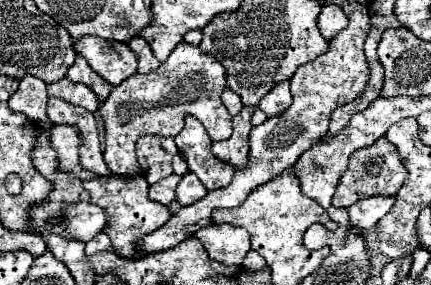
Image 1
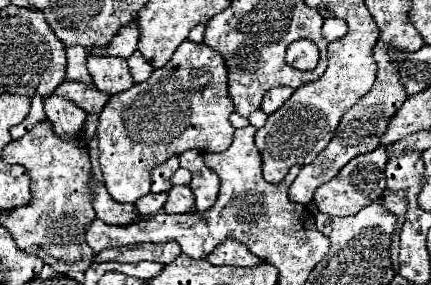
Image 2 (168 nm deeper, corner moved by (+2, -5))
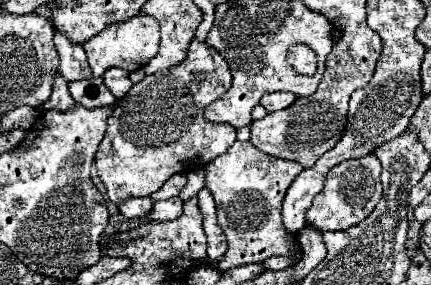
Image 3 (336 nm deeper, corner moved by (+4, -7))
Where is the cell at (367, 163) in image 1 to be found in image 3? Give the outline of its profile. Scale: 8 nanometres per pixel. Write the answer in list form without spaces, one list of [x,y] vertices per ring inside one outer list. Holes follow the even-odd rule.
[[[375,154],[359,160],[345,160],[343,164],[337,164],[335,168],[331,168],[325,176],[323,190],[315,196],[313,206],[307,212],[307,226],[319,232],[337,232],[359,224],[375,210],[381,198],[379,176],[381,176],[381,164]]]

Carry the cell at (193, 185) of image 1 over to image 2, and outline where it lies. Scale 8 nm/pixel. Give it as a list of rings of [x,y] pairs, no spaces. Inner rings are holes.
[[[173,186],[163,208],[167,214],[181,214],[193,210],[193,190],[189,186]]]

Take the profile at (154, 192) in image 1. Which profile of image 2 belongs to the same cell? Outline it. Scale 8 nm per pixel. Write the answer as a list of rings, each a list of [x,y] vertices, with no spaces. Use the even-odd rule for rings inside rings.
[[[149,192],[149,194],[145,194],[143,198],[139,198],[139,200],[135,202],[135,208],[137,208],[137,212],[139,212],[141,216],[157,214],[157,212],[163,208],[165,200],[167,200],[167,192],[161,192],[161,194]]]

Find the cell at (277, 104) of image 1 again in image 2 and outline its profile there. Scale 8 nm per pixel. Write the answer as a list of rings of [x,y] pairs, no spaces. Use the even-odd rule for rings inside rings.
[[[273,88],[273,90],[269,90],[269,94],[265,94],[265,98],[261,102],[261,110],[265,114],[273,114],[275,110],[279,110],[289,100],[291,94],[293,94],[293,88]]]

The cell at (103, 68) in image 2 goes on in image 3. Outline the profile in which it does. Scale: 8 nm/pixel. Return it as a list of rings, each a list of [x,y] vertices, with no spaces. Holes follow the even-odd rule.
[[[109,68],[103,74],[103,78],[105,78],[105,84],[109,86],[109,90],[113,92],[115,98],[123,98],[129,92],[129,88],[133,86],[133,82],[129,80],[129,72],[125,72],[121,68]]]

